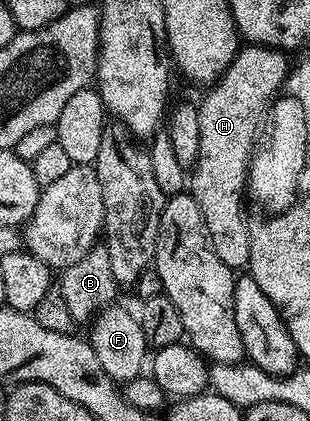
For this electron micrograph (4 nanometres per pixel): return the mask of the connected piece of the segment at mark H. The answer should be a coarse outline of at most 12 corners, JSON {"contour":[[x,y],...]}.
{"contour":[[248,44],[199,101],[190,195],[212,249],[250,258],[244,194],[290,71]]}

